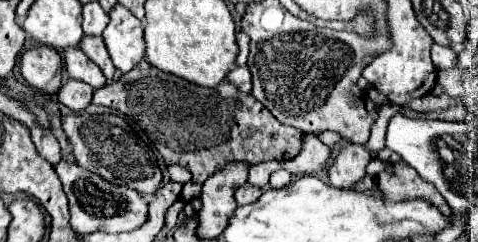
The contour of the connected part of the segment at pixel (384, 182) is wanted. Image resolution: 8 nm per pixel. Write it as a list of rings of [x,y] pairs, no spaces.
[[[399,161],[397,165],[387,163],[387,171],[377,175],[379,191],[383,193],[387,203],[407,201],[407,199],[423,199],[435,205],[443,215],[451,215],[451,207],[445,203],[441,193],[433,187],[433,183],[421,179],[413,167]]]

